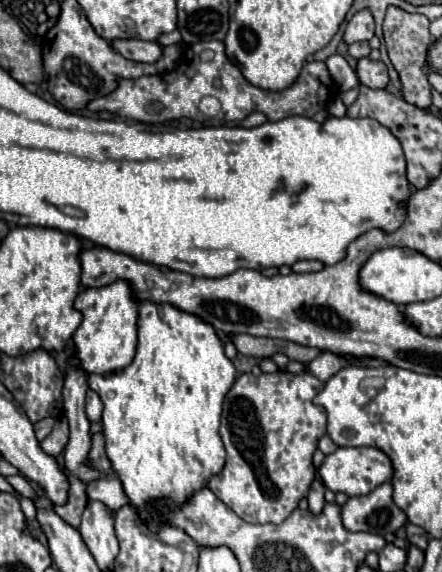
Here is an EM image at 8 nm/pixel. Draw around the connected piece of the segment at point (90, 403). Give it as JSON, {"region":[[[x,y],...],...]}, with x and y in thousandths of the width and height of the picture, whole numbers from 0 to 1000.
{"region":[[[199,682],[199,689],[195,689],[195,727],[208,738],[222,738],[226,727],[231,727],[231,699],[208,682]]]}

